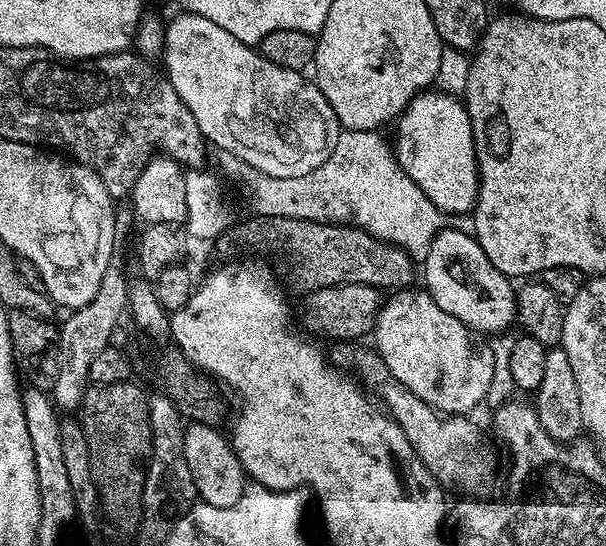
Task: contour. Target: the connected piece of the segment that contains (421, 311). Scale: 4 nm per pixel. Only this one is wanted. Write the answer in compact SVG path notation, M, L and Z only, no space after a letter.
M407 288L400 290L389 295L388 301L383 305L382 311L378 313L378 318L374 321L372 329L372 339L374 338L373 345L378 351L378 355L384 360L384 364L392 372L392 376L396 378L407 390L410 390L431 407L431 409L438 412L440 415L469 415L470 409L481 400L486 394L486 385L489 384L490 378L486 375L486 362L482 359L482 354L478 351L478 346L474 343L475 335L469 328L460 320L456 320L456 316L448 316L448 312L444 312L444 308L440 308L440 304L436 304L436 300L432 300L429 293L423 292L418 288Z

